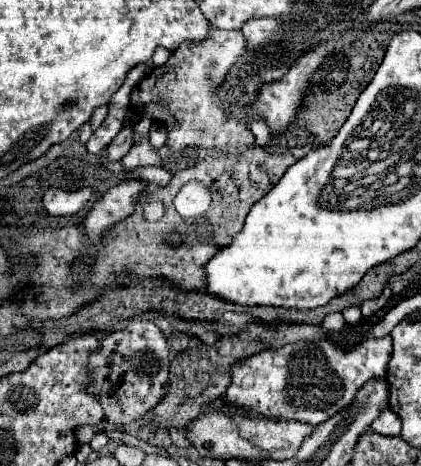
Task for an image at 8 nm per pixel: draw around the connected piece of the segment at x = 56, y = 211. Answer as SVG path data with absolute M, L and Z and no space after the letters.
M49 189L43 197L45 209L51 215L73 215L89 201L89 191L63 191L63 189Z

